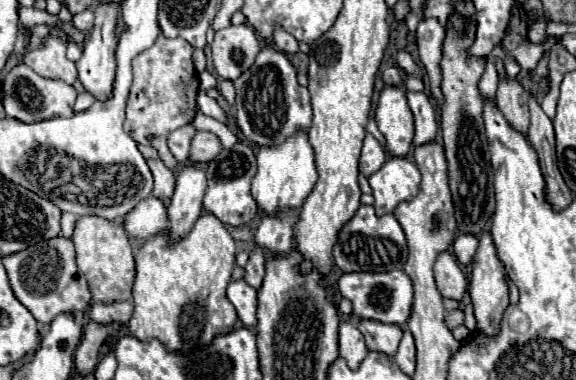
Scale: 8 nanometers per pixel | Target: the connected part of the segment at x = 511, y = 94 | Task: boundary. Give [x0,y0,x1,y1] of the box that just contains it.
[496,78,530,134]

